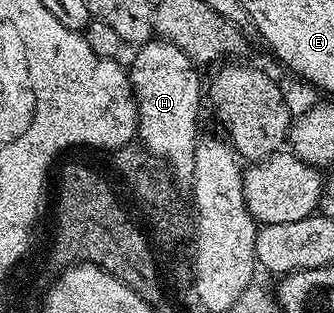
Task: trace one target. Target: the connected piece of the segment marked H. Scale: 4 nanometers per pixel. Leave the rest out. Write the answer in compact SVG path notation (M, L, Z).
M151 39L145 45L137 46L134 58L128 64L130 86L138 104L137 140L142 148L154 154L163 162L179 186L189 186L194 180L194 164L196 163L196 147L200 140L198 133L198 112L204 105L204 81L198 78L199 66L170 41Z

